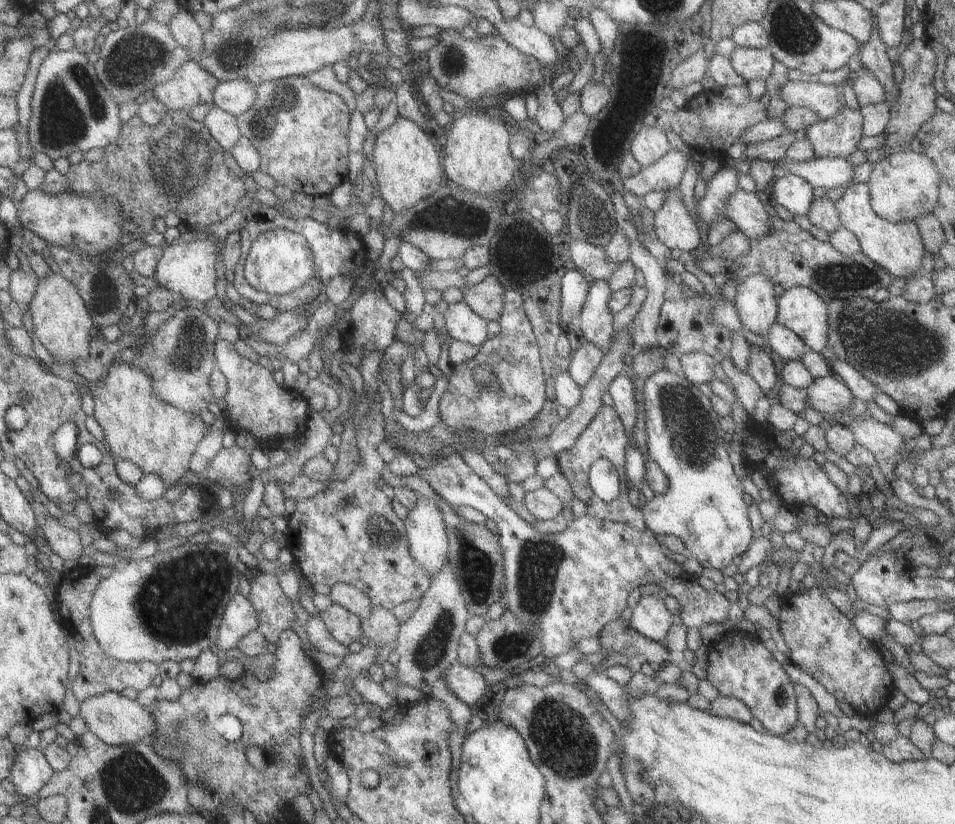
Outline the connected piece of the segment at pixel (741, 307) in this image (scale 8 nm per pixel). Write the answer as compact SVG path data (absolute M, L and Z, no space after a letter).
M752 274L737 280L737 293L733 300L744 328L764 336L770 327L777 322L777 297L774 293L774 283L763 274Z

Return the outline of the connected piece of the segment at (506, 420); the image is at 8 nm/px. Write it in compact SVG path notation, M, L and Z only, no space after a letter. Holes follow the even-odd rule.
M508 290L503 303L503 312L497 320L501 326L498 335L482 343L472 360L453 366L454 370L449 380L450 388L448 388L448 392L442 400L442 420L448 426L456 426L457 430L470 428L470 430L480 435L509 433L532 420L544 406L546 400L545 374L541 365L539 346L537 345L533 326L525 313L523 302L524 300L518 292ZM484 363L490 365L495 372L497 381L494 388L480 387L474 380L473 370Z

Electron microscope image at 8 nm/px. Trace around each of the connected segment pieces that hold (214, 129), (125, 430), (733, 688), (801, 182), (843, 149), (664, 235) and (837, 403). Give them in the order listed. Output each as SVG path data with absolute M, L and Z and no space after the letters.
M214 106L204 121L216 140L228 151L232 151L243 137L239 118L223 108Z
M114 362L110 374L102 383L88 381L92 388L96 408L95 417L105 431L105 442L118 459L135 463L144 475L157 474L166 481L169 487L180 484L182 478L191 470L200 443L208 436L209 424L199 414L185 411L173 404L168 404L155 391L154 378L146 370L136 367L132 362Z
M730 632L708 653L707 679L718 690L720 697L734 697L741 700L758 718L767 732L779 737L798 726L797 698L794 683L784 667L763 641L751 633Z
M784 175L774 180L766 195L794 216L806 215L814 200L814 187L800 176Z
M842 105L830 118L818 119L807 128L806 138L815 150L816 157L848 157L857 150L863 136L863 116L861 108Z
M670 190L662 208L655 212L653 229L668 248L679 248L683 254L699 246L700 238L696 221L690 215L678 190Z
M834 373L813 379L807 389L805 404L814 410L828 412L833 416L847 413L848 407L853 400L851 390L842 384L842 380L834 378Z

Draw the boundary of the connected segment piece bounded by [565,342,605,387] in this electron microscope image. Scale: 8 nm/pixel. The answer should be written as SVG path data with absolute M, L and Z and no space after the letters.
M584 342L571 352L570 364L565 369L572 380L583 387L592 378L604 355L603 350L595 344Z

